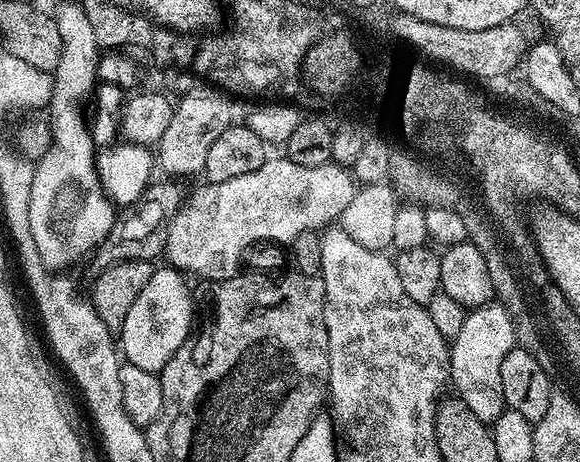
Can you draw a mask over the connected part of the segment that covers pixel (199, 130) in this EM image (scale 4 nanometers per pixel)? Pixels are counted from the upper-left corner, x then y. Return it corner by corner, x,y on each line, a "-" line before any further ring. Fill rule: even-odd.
201,87
205,89
189,89
181,97
181,102
176,102
173,118
171,123
167,123
167,131
163,131
163,139
155,147
155,161
165,173
170,173
170,178
181,179
177,177
189,177
192,173
200,174
207,163
207,150
210,149
211,143
215,143
215,139
219,139
219,135
223,135
223,131
229,125
234,124
233,117
234,102
230,100
226,94
219,89
212,87

